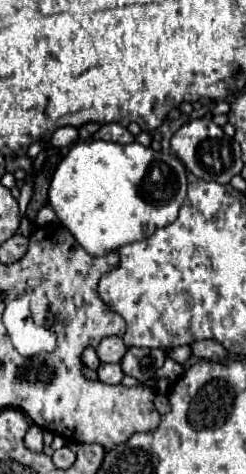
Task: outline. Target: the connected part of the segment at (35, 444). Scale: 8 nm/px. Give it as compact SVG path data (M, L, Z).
M37 425L29 427L29 431L25 435L25 445L27 445L27 449L31 449L35 453L43 451L43 431Z

